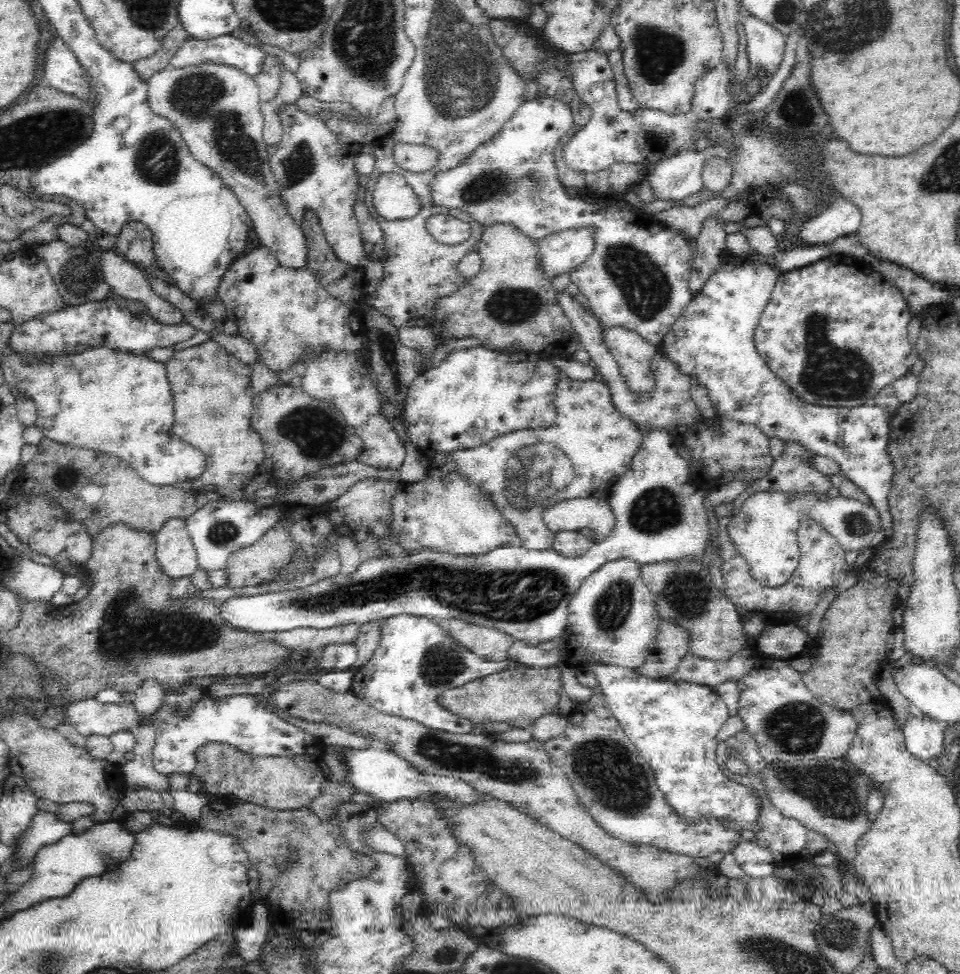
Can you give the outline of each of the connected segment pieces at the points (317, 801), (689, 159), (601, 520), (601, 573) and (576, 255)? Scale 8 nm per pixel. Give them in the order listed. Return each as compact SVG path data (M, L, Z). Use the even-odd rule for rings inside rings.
M345 779L340 784L328 782L307 808L314 812L316 817L325 821L333 821L335 806L344 799L349 799L354 792L356 792L356 789L354 789L350 779Z
M684 150L679 157L669 156L654 164L646 164L646 180L654 199L664 202L682 202L703 187L701 177L704 157L700 151Z
M574 498L558 502L542 518L553 533L589 528L596 533L593 542L601 541L613 525L613 514L606 499Z
M620 558L612 562L606 562L606 564L600 566L598 570L595 570L591 575L588 575L581 582L578 590L572 595L567 608L567 635L562 643L566 645L568 651L566 654L566 661L573 668L582 670L583 666L590 666L594 662L597 662L597 664L601 664L602 666L614 665L633 671L636 671L636 668L640 668L640 666L644 666L644 662L646 662L657 637L657 622L659 616L656 609L655 597L650 590L648 590L645 582L641 579L640 569L640 563L634 562L628 558Z
M594 226L562 230L540 240L538 258L547 279L552 281L586 263L596 244L597 228Z

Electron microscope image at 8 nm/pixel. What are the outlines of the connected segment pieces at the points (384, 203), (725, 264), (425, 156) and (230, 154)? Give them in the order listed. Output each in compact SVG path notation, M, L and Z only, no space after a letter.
M396 173L382 174L378 178L373 192L373 207L381 218L391 222L412 218L422 209L406 179Z
M724 250L720 254L718 268L710 274L706 284L693 293L693 299L676 320L676 324L671 327L670 332L666 334L660 346L662 354L668 355L668 359L674 361L682 373L686 373L690 378L698 377L698 381L708 387L710 401L718 407L719 418L736 419L758 425L769 438L778 437L784 442L800 441L806 449L814 451L818 456L827 456L836 461L842 467L844 476L860 487L872 500L872 504L881 516L885 534L892 536L894 527L887 503L887 494L891 490L894 476L894 461L888 451L891 416L873 403L854 407L806 404L768 368L755 348L754 336L760 316L782 274L778 267L772 268L770 264L754 264L747 257L740 257L734 255L732 251Z
M396 144L395 163L408 172L421 173L430 170L437 163L437 152L425 146Z
M204 61L197 65L174 68L168 65L148 80L148 101L152 109L164 117L168 117L182 133L190 152L204 166L216 171L230 189L234 190L240 203L253 221L254 231L257 233L263 247L270 251L281 266L285 268L302 269L308 265L308 248L301 225L297 225L284 209L280 201L279 188L273 177L267 145L262 140L264 118L260 112L259 87L254 78L250 78L244 71L230 63L210 63Z

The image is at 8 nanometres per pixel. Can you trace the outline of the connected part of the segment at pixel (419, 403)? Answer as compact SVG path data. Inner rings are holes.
M474 346L451 352L439 366L428 367L424 373L413 378L404 402L399 405L390 403L380 389L377 394L381 413L392 430L396 431L400 444L405 445L409 440L418 450L426 451L430 448L436 453L449 453L486 445L494 438L516 430L545 429L552 426L556 418L558 384L566 378L568 375L560 371L560 367L556 367L550 359L532 353L498 353L486 347Z

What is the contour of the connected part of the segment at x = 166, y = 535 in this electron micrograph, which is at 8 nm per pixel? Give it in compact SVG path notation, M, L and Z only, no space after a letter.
M168 520L154 539L157 566L162 574L173 580L190 576L198 570L197 552L184 520Z

